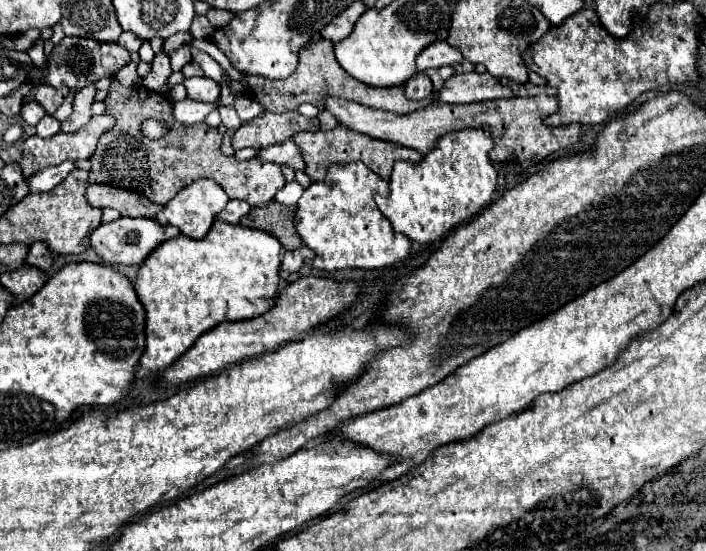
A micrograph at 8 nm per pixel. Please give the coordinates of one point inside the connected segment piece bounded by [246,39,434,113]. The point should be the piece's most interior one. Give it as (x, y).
(318, 74)

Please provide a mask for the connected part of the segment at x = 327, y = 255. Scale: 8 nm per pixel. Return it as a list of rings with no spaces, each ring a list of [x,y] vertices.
[[[364,163],[332,165],[322,181],[312,183],[304,191],[294,221],[302,241],[316,253],[312,267],[322,271],[382,269],[410,255],[408,237],[396,233],[390,221],[376,209],[376,193],[386,195],[388,181],[380,179]]]

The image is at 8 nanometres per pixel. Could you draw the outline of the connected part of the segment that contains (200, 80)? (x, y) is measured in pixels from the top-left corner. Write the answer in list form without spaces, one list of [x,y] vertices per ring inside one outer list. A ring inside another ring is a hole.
[[[190,77],[184,79],[184,85],[188,89],[188,97],[202,103],[216,103],[220,95],[220,85],[208,77]]]

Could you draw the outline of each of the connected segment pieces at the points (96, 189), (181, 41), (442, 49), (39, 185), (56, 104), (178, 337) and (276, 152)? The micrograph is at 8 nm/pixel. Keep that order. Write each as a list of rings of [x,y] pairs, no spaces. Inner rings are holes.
[[[88,185],[86,199],[92,207],[112,207],[126,217],[154,217],[162,205],[148,201],[142,193],[132,193],[114,185]]]
[[[186,31],[186,33],[176,33],[176,35],[172,35],[172,37],[168,37],[168,39],[164,41],[164,51],[174,51],[174,49],[178,49],[178,47],[182,47],[182,45],[192,43],[192,41],[194,41],[194,37],[192,37],[190,31]]]
[[[436,41],[436,43],[428,45],[428,49],[424,49],[424,53],[420,53],[416,63],[418,63],[418,71],[426,71],[430,67],[454,65],[454,63],[460,63],[462,59],[464,57],[458,49],[454,49],[446,41]]]
[[[64,161],[58,167],[48,167],[48,169],[40,171],[40,173],[36,173],[34,177],[30,177],[28,179],[28,187],[30,187],[32,193],[50,191],[56,185],[60,185],[68,177],[68,173],[74,171],[74,169],[76,169],[76,165],[72,161]]]
[[[36,85],[36,87],[22,99],[22,103],[38,101],[38,103],[46,109],[46,114],[53,115],[63,104],[69,93],[70,89],[68,89],[66,85],[63,85],[59,89],[54,89],[54,87],[50,87],[50,85]]]
[[[214,221],[204,239],[176,237],[144,261],[134,289],[146,309],[146,351],[140,365],[150,371],[168,369],[196,339],[224,321],[252,319],[278,299],[282,245],[270,233]]]
[[[289,139],[280,145],[260,149],[257,158],[261,161],[278,163],[278,165],[290,165],[292,169],[304,169],[301,151],[293,139]]]

